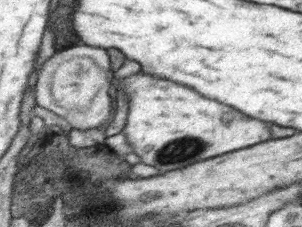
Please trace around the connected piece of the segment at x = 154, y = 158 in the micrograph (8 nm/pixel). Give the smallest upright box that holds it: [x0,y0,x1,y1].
[113,73,270,174]

